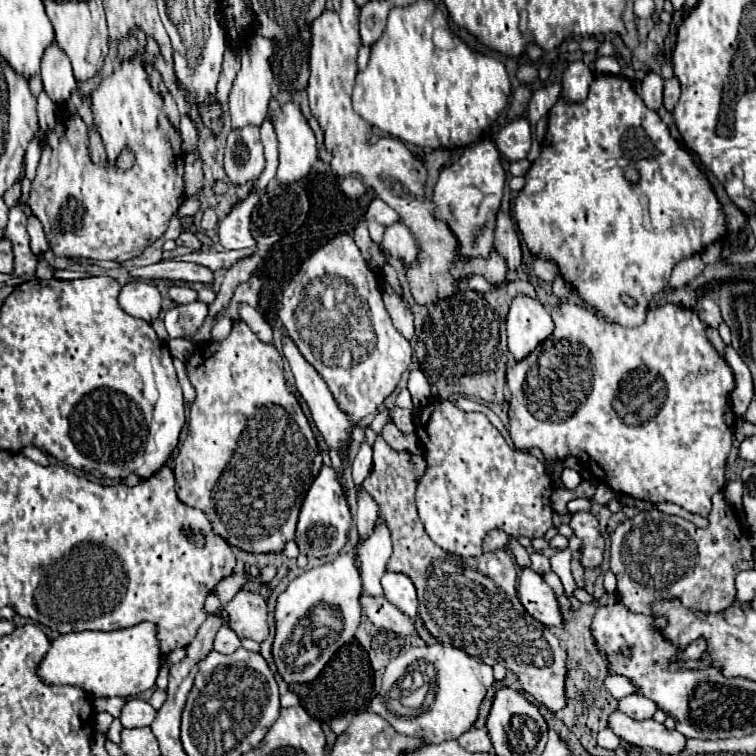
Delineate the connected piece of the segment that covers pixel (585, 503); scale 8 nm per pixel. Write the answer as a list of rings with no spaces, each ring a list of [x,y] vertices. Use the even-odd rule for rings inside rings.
[[[574,498],[568,502],[568,512],[590,512],[590,506],[592,506],[592,500],[588,498]]]

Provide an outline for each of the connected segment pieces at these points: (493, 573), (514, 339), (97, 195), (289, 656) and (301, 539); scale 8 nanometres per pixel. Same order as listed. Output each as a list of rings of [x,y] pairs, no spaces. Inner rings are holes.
[[[382,408],[374,420],[372,430],[376,432],[374,442],[374,468],[372,474],[362,482],[362,488],[374,498],[378,504],[378,516],[386,522],[392,536],[392,556],[386,564],[390,572],[402,572],[406,574],[414,586],[418,588],[418,612],[428,628],[428,632],[440,640],[442,644],[460,648],[468,652],[470,656],[480,656],[482,662],[494,666],[496,662],[512,670],[522,688],[532,694],[542,706],[546,706],[550,712],[558,712],[562,706],[566,706],[566,696],[562,688],[562,660],[566,660],[566,652],[562,652],[562,646],[558,644],[558,638],[538,620],[534,620],[524,606],[520,604],[516,596],[516,568],[512,562],[512,556],[508,550],[496,550],[474,558],[462,558],[454,556],[440,546],[436,546],[430,536],[426,534],[416,508],[416,478],[424,474],[426,462],[422,458],[406,458],[406,454],[394,452],[384,440],[382,440],[382,428],[392,420],[390,416],[392,408]]]
[[[516,296],[510,304],[506,334],[508,350],[516,360],[526,358],[554,330],[548,310],[530,296]]]
[[[136,54],[124,60],[118,70],[106,76],[92,92],[92,114],[94,128],[98,130],[106,148],[106,166],[96,166],[88,154],[88,126],[80,116],[64,120],[56,132],[56,144],[46,146],[40,158],[36,178],[32,182],[28,206],[32,214],[42,222],[48,248],[54,256],[66,258],[90,258],[90,260],[114,260],[126,262],[136,258],[154,244],[168,228],[170,216],[178,210],[184,200],[184,180],[182,180],[182,138],[174,124],[164,114],[162,96],[150,86],[144,60]],[[122,150],[134,154],[134,164],[128,170],[116,168],[114,162]]]
[[[352,552],[340,554],[334,562],[324,566],[306,570],[302,576],[294,578],[284,592],[278,594],[274,608],[276,634],[272,642],[272,656],[284,682],[312,682],[328,660],[354,638],[362,614],[358,604],[360,594],[362,580],[354,566]]]
[[[324,466],[310,486],[304,504],[300,508],[300,518],[298,518],[298,528],[296,528],[296,544],[302,554],[306,556],[316,556],[316,558],[326,558],[326,556],[336,556],[346,540],[348,540],[348,530],[352,526],[352,516],[342,492],[342,486],[336,478],[336,472],[328,466]]]

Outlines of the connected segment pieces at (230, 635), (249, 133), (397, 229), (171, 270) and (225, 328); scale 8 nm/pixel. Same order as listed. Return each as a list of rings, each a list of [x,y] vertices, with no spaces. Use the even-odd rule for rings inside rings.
[[[222,624],[222,628],[216,634],[216,640],[214,640],[214,650],[222,652],[222,654],[230,654],[236,648],[240,648],[240,638],[234,632],[230,632],[230,628],[226,628],[226,624]]]
[[[258,126],[232,130],[224,150],[224,170],[232,184],[244,186],[260,178],[266,166]]]
[[[396,222],[390,228],[386,228],[382,248],[386,254],[400,260],[402,264],[412,264],[418,256],[416,240],[414,240],[412,232],[408,230],[408,226],[404,226],[402,222]]]
[[[162,260],[150,266],[134,268],[132,276],[136,278],[166,278],[166,280],[184,280],[184,282],[202,282],[212,284],[214,274],[206,266],[194,262],[178,262],[178,260]]]
[[[222,316],[222,318],[214,324],[214,328],[212,328],[212,340],[214,340],[214,342],[224,340],[224,338],[230,334],[230,330],[232,330],[232,320],[230,320],[228,316]]]

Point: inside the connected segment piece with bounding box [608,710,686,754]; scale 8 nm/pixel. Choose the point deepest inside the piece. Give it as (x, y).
(646, 733)

